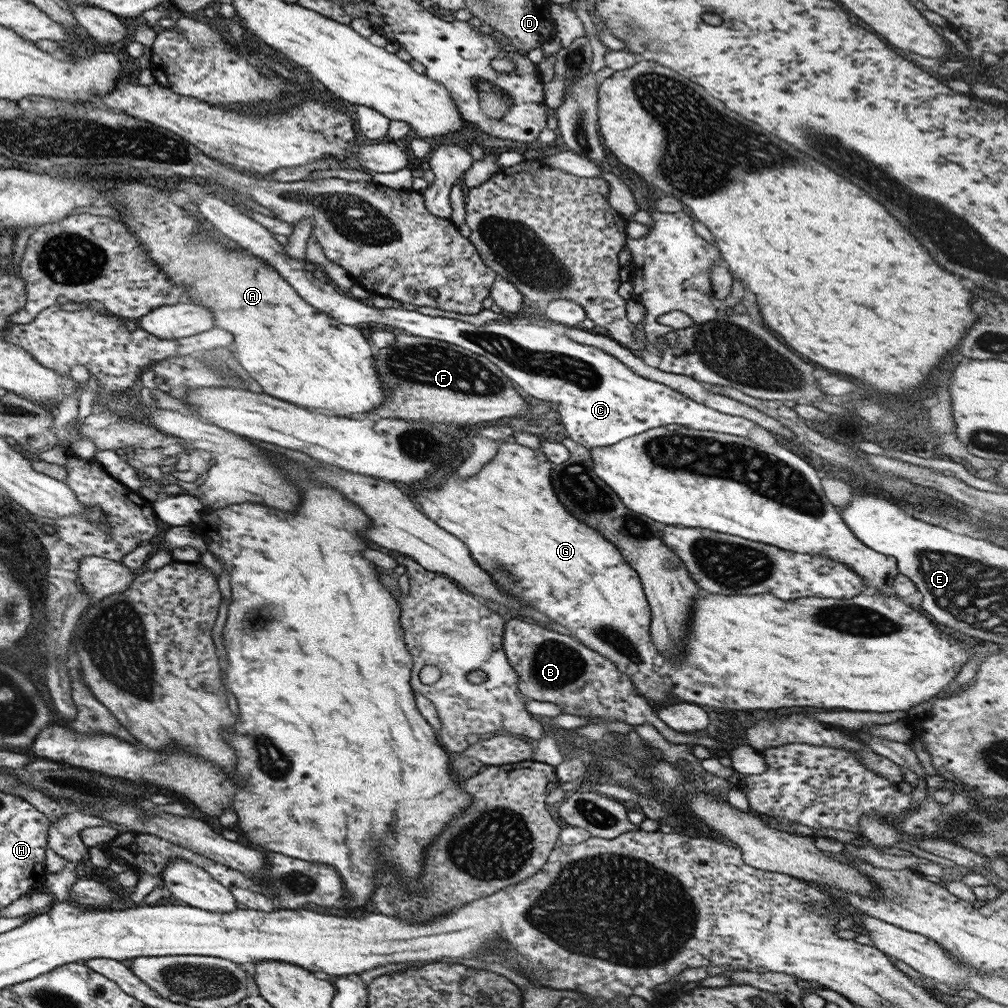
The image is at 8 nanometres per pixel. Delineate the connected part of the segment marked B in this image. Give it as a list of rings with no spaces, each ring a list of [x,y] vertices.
[[[511,618],[504,622],[501,636],[501,649],[518,678],[517,689],[527,699],[553,703],[561,707],[561,713],[589,717],[591,723],[621,721],[634,728],[650,725],[665,741],[673,744],[701,745],[717,752],[718,748],[730,745],[703,733],[681,733],[669,728],[635,692],[627,675],[569,635],[559,634],[528,619]]]

